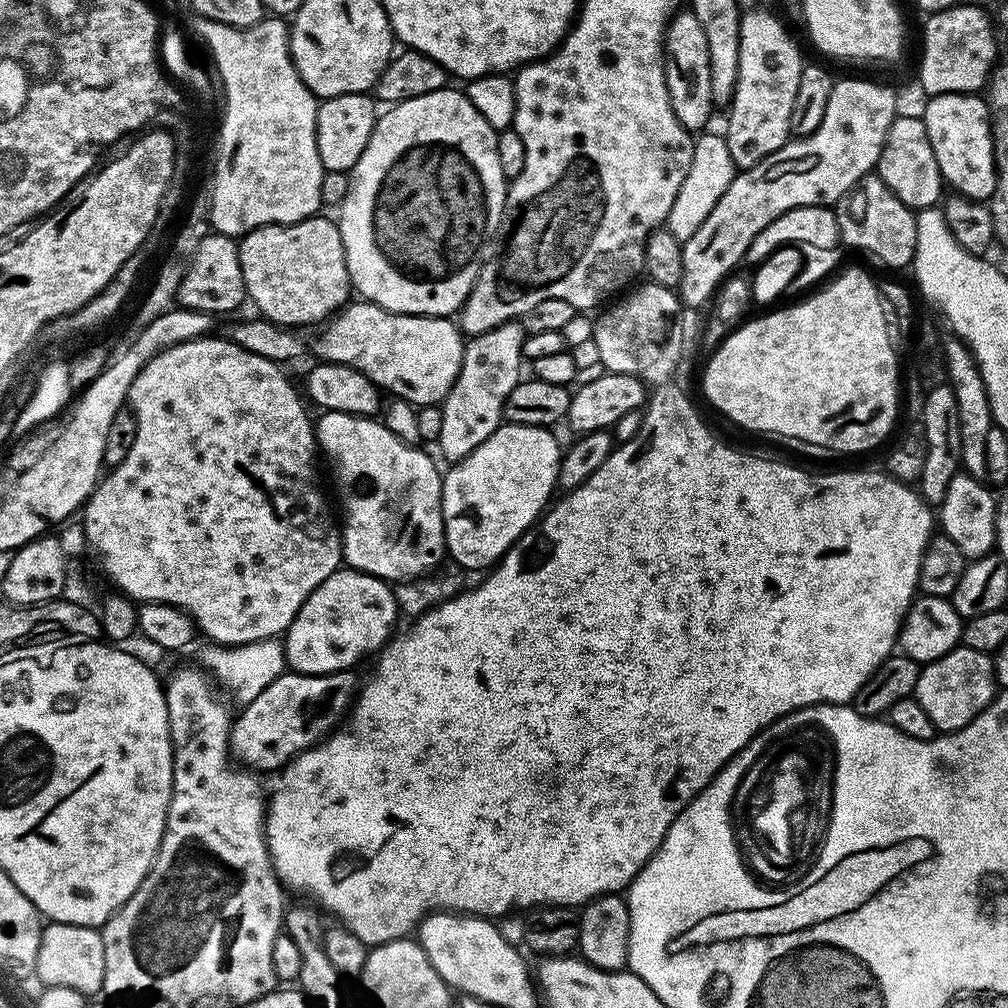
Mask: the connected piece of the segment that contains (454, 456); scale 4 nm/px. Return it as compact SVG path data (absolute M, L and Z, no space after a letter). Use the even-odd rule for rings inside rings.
M506 322L481 336L473 336L465 343L462 366L450 394L442 401L442 430L438 447L448 462L464 460L490 434L494 434L504 420L504 403L522 379L520 360L524 351L526 329L523 323Z

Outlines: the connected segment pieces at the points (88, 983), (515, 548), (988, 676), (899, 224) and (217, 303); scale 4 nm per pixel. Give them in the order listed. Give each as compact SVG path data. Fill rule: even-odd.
M44 924L44 933L38 942L38 962L35 979L41 980L44 988L66 986L78 990L86 998L103 993L104 975L106 974L106 950L100 928L87 928L77 924Z
M660 384L656 389L653 387L646 401L644 421L638 434L613 447L606 462L602 462L602 466L598 466L598 470L594 470L594 474L590 474L590 478L586 478L582 486L578 486L573 492L563 493L559 498L560 501L557 499L541 515L535 527L525 532L500 557L495 567L485 575L489 576L477 588L469 587L454 598L442 602L437 608L415 617L405 632L397 631L389 639L375 657L376 673L365 684L363 681L359 685L354 703L343 723L328 739L320 741L314 748L299 752L289 764L284 765L278 773L280 781L277 782L276 789L273 792L271 789L270 799L266 804L264 834L268 838L268 854L272 857L272 868L281 885L288 890L297 888L300 892L308 891L317 900L315 903L321 909L349 908L350 911L356 912L354 931L358 938L362 938L364 944L375 946L405 939L411 933L408 932L411 928L413 931L425 916L437 910L471 914L481 918L499 918L513 910L528 910L541 904L583 906L598 896L616 894L627 889L633 878L644 869L650 857L660 849L660 844L666 838L674 818L678 818L680 811L720 773L726 761L734 758L738 750L742 750L742 746L746 746L775 720L788 718L791 712L799 713L805 708L813 708L815 704L848 704L858 694L860 687L876 673L878 666L882 666L884 659L893 655L908 607L917 599L919 570L929 540L934 535L933 509L920 497L919 491L913 485L895 480L884 470L820 472L815 476L812 472L803 472L802 469L795 468L792 464L783 464L780 460L767 460L764 456L751 456L748 452L739 452L738 449L723 444L704 425L703 418L688 401L687 394L676 384Z
M958 646L950 650L950 654L921 667L914 695L922 710L926 710L930 722L934 722L936 729L945 733L957 732L975 716L982 714L982 710L986 710L986 706L995 700L997 691L992 656Z
M869 174L834 205L841 241L877 256L892 268L907 269L916 253L916 212L889 190L878 174Z
M207 235L192 256L175 299L179 307L213 314L232 312L240 303L245 303L239 243L230 236Z

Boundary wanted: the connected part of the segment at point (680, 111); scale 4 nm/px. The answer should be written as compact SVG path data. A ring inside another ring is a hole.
M691 10L677 11L668 21L668 30L664 34L664 73L666 74L670 106L678 118L678 122L682 122L682 126L689 130L707 129L704 127L707 126L708 119L711 118L712 111L714 111L710 94L710 50L706 46L706 33L703 32L698 18Z

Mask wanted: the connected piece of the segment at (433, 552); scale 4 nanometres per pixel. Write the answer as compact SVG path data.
M321 411L314 420L316 442L321 453L328 455L332 463L332 472L336 475L336 488L340 491L340 504L344 507L344 520L342 516L342 560L347 567L357 568L371 576L376 576L385 582L399 582L409 580L415 576L423 576L425 572L431 572L433 568L439 568L446 556L444 543L444 515L442 514L442 472L436 469L436 464L423 452L423 447L408 444L399 440L387 426L379 419L367 416L355 416L345 412Z

